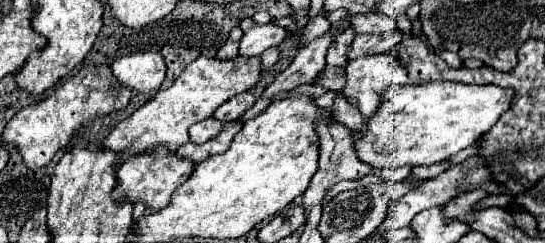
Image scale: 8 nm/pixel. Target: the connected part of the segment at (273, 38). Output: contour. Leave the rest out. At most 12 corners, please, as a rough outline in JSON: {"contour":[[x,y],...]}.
{"contour":[[272,22],[252,24],[240,40],[242,56],[280,46],[286,30]]}

